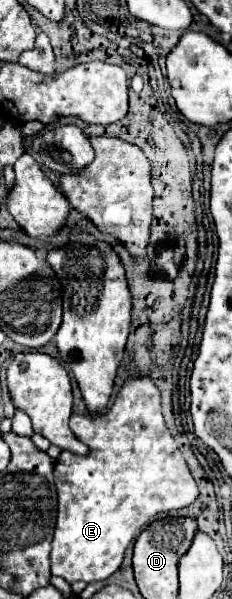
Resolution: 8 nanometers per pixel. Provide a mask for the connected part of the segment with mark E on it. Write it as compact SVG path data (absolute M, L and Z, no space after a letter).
M147 377L129 379L111 409L101 415L73 415L71 431L89 447L85 457L61 453L55 461L55 487L59 497L59 515L53 536L51 573L69 583L97 583L113 575L121 563L129 543L149 525L151 517L163 511L191 505L199 491L191 471L177 449L161 415L161 399L157 387Z

